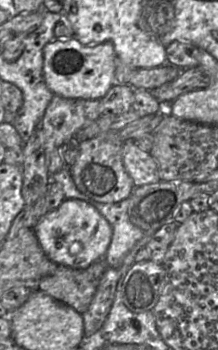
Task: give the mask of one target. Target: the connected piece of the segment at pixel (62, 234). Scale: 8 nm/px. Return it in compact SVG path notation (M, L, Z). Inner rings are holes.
M65 199L56 209L48 211L35 225L34 232L45 254L56 264L85 269L104 257L112 237L110 223L96 208L79 199Z

